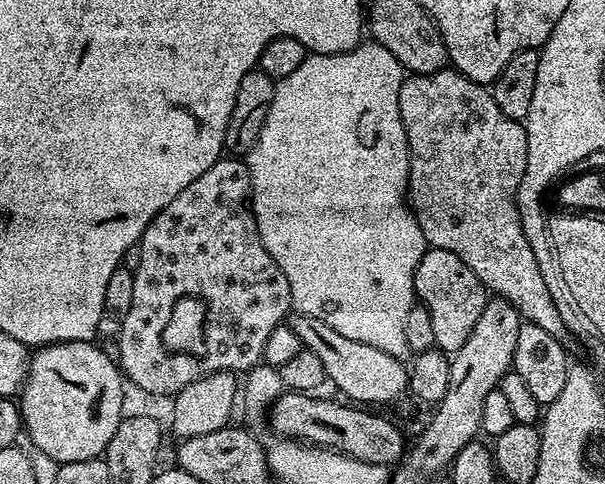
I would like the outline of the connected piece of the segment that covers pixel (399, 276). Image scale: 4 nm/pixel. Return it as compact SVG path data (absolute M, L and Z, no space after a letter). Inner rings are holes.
M362 42L346 52L326 56L306 55L303 66L299 66L292 74L287 74L287 78L276 81L271 110L267 110L267 122L263 122L263 130L259 130L259 138L247 157L253 187L253 217L257 223L259 238L267 254L275 258L279 270L283 270L287 278L287 286L293 299L292 307L298 313L327 322L331 330L339 330L339 334L347 338L367 342L367 346L375 346L375 350L383 350L398 358L410 355L407 338L403 334L403 322L407 322L407 310L411 310L415 303L415 266L419 266L419 258L423 258L427 247L423 230L419 230L419 222L413 217L413 210L407 199L409 139L405 133L403 118L399 114L399 90L406 75L395 54L391 54L391 50L376 42Z

